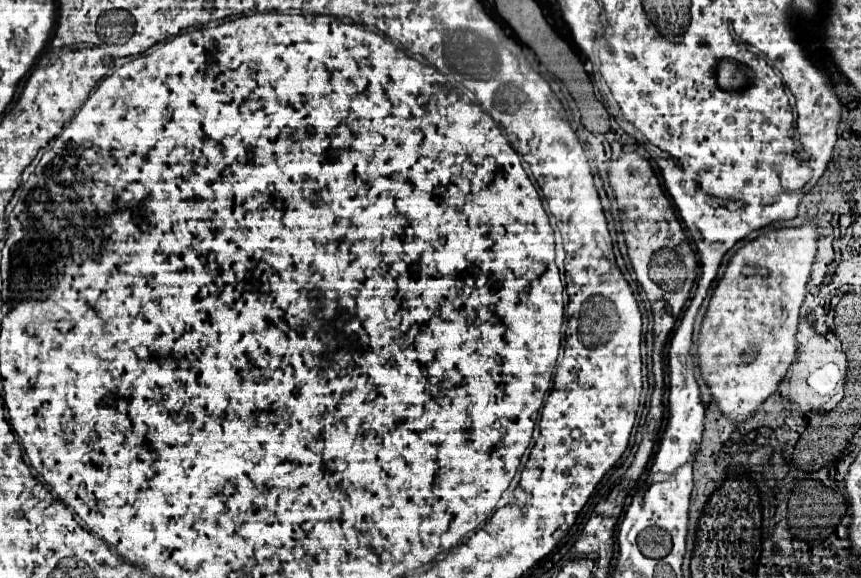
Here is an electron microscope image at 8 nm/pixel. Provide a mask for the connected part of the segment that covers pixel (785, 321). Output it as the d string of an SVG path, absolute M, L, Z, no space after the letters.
M805 220L801 226L793 228L771 230L735 252L725 268L723 278L713 290L699 330L699 366L721 412L735 422L749 418L759 404L777 390L777 384L783 380L785 372L795 360L799 308L805 300L805 286L817 256L817 240L819 226L813 220Z

